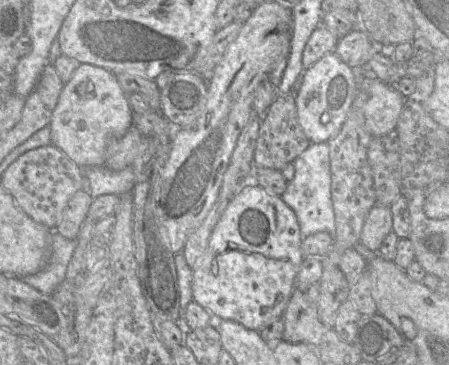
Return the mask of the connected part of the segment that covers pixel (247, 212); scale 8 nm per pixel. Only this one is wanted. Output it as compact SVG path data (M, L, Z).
M249 181L230 200L213 229L207 250L192 268L193 301L211 315L259 332L276 319L283 318L304 259L302 240L297 216L281 196L271 194L254 181Z

